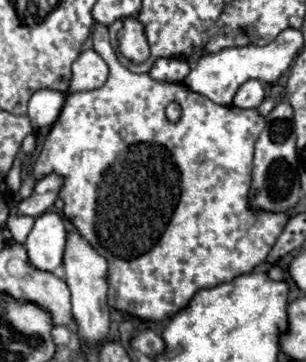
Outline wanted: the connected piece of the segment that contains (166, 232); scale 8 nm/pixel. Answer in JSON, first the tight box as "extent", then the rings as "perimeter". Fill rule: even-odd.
{"extent":[34,25,288,321],"perimeter":[[[94,25],[94,51],[108,63],[110,67],[110,75],[108,81],[100,87],[100,89],[92,89],[92,91],[76,91],[70,93],[60,117],[56,119],[56,123],[52,125],[46,141],[42,143],[42,151],[34,163],[34,177],[40,179],[46,173],[58,173],[66,179],[64,187],[60,190],[59,198],[64,202],[63,215],[66,215],[74,227],[80,231],[80,235],[84,235],[84,239],[88,239],[88,243],[92,243],[92,247],[106,257],[108,261],[108,305],[120,311],[128,311],[130,315],[138,317],[138,319],[148,319],[148,321],[162,321],[162,319],[172,319],[178,311],[182,311],[192,295],[202,289],[202,287],[214,287],[218,283],[226,283],[230,279],[234,279],[236,275],[242,273],[250,273],[256,265],[264,263],[270,249],[274,247],[278,235],[282,233],[286,221],[288,221],[288,213],[272,213],[272,211],[258,211],[252,207],[250,203],[250,187],[252,187],[252,157],[254,157],[254,143],[260,135],[260,131],[266,125],[264,115],[258,109],[238,109],[234,105],[222,107],[214,101],[210,101],[204,95],[192,93],[188,91],[182,83],[160,83],[154,81],[148,73],[144,75],[136,75],[130,73],[128,69],[124,69],[118,59],[116,53],[110,45],[108,39],[108,27],[106,25]],[[176,101],[182,107],[182,115],[176,123],[168,121],[166,117],[166,107],[168,103]]]}

